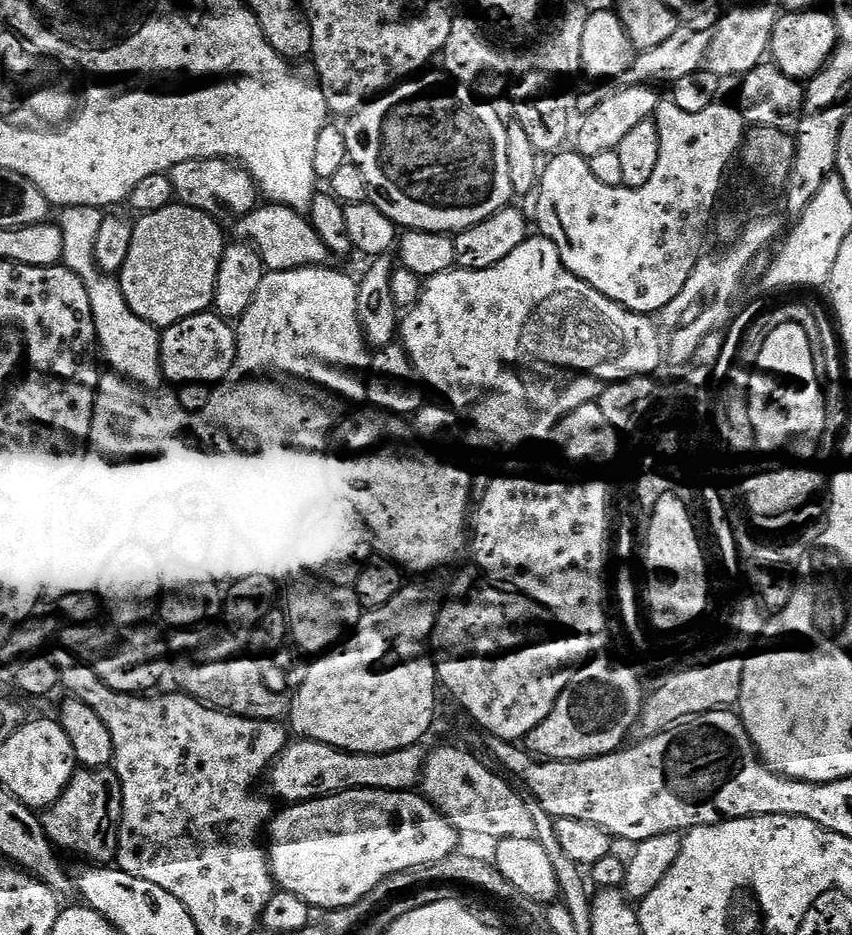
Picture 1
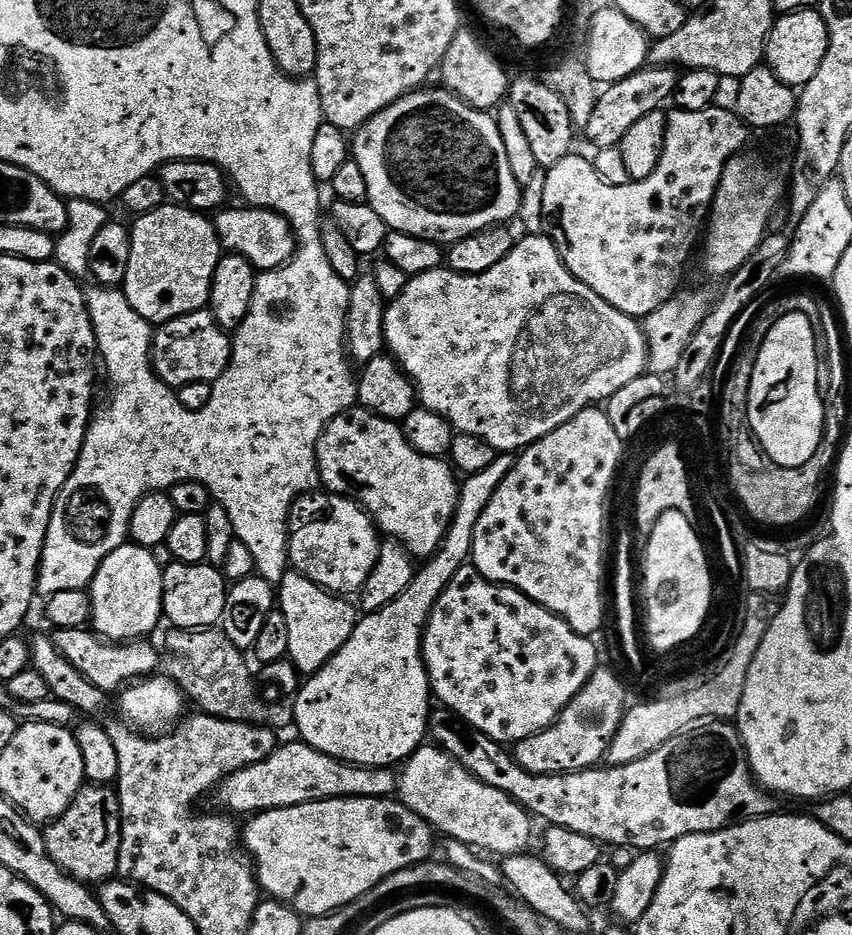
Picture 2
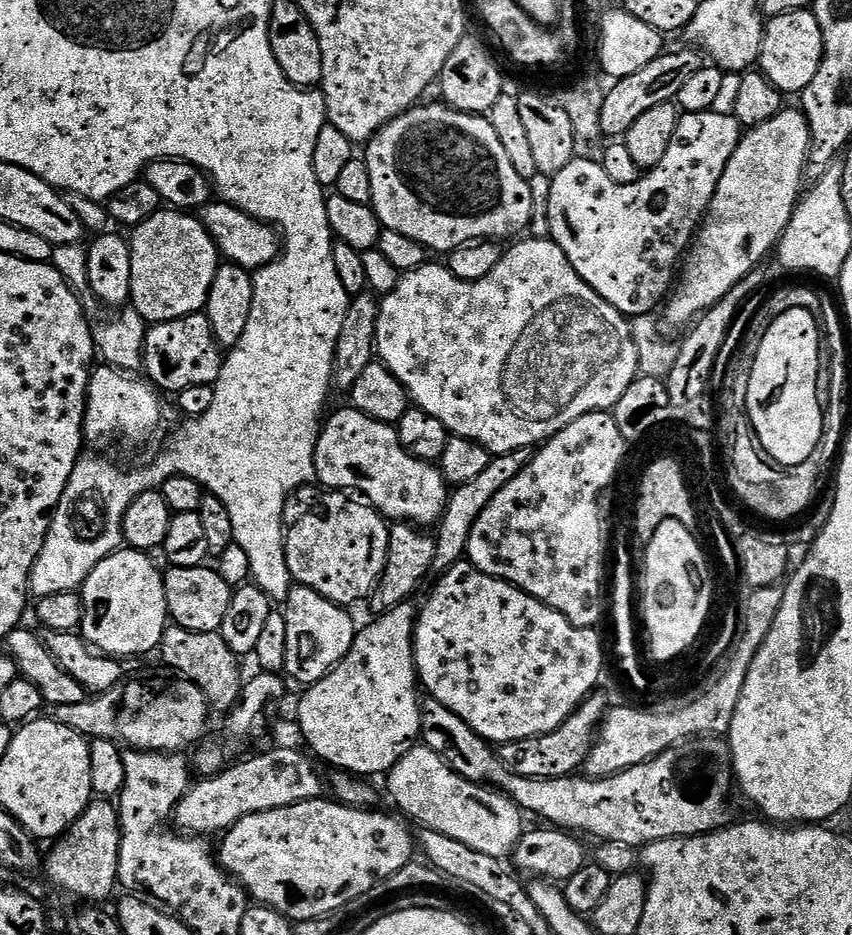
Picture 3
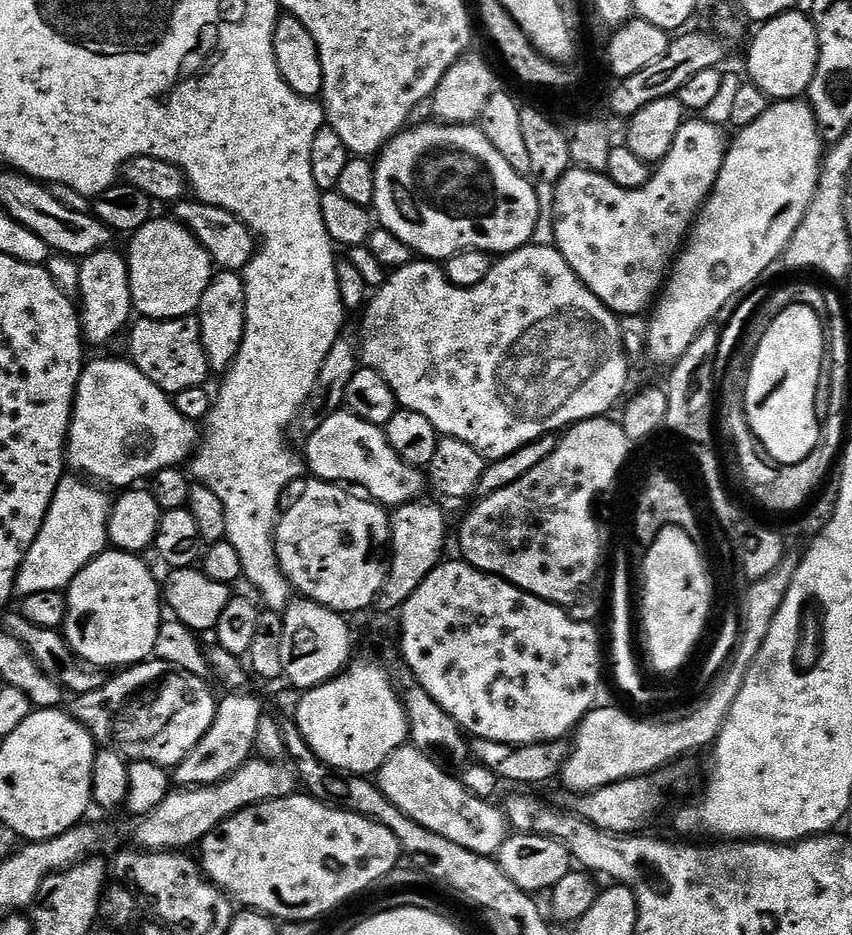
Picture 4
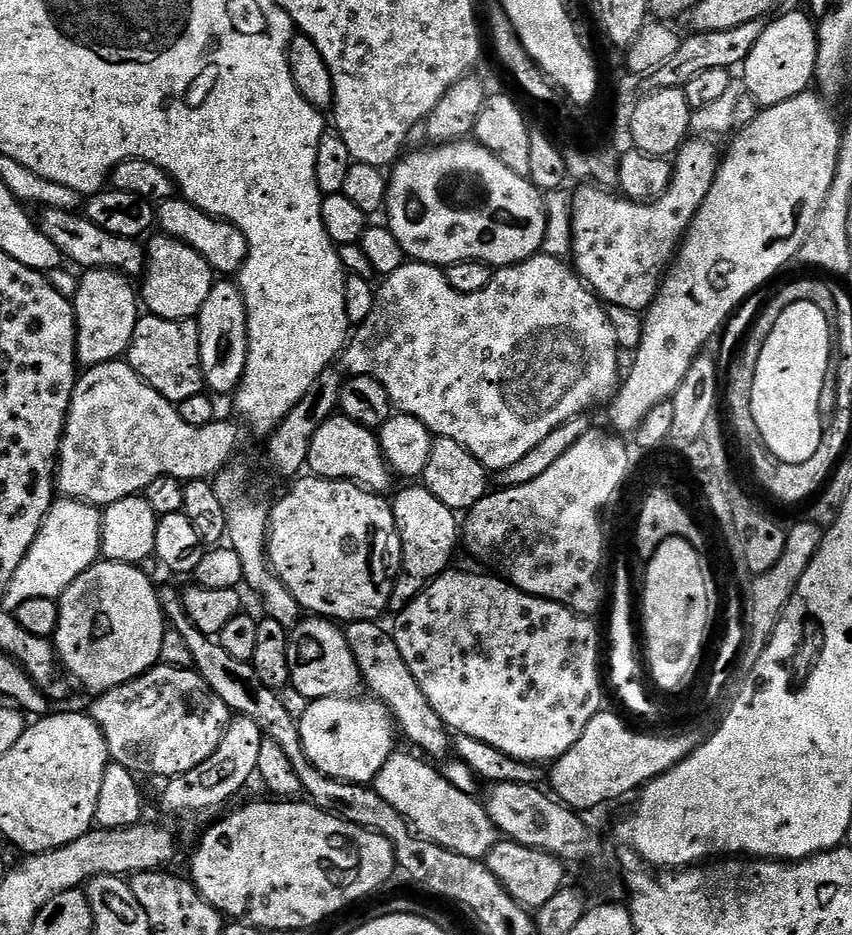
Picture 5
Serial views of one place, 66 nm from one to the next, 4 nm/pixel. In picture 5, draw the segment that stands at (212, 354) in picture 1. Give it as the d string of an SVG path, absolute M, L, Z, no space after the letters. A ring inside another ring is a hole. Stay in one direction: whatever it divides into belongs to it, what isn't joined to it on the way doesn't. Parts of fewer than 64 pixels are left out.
M151 314L141 315L134 326L134 338L126 353L126 363L172 404L181 404L186 402L186 398L194 398L194 394L205 391L195 319L167 320Z

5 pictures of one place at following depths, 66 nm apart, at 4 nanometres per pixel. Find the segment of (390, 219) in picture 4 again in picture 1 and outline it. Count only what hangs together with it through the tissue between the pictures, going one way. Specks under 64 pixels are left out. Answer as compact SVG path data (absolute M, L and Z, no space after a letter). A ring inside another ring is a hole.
M428 70L407 80L401 80L399 84L381 92L379 96L372 97L357 112L351 113L343 121L342 127L349 161L354 166L358 166L358 170L362 170L362 178L366 178L368 200L371 204L378 206L378 210L382 210L382 214L386 214L386 218L390 218L401 229L455 234L465 232L470 226L478 226L478 222L486 222L486 218L490 218L490 214L498 214L498 210L509 207L513 203L514 193L510 186L510 161L506 159L508 124L488 105L491 103L487 99L477 96L472 89L453 80L447 72L432 71Z

